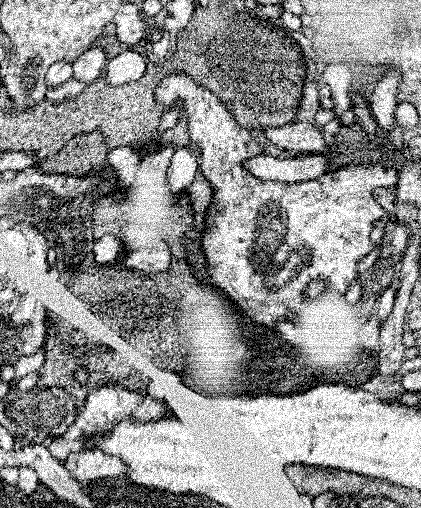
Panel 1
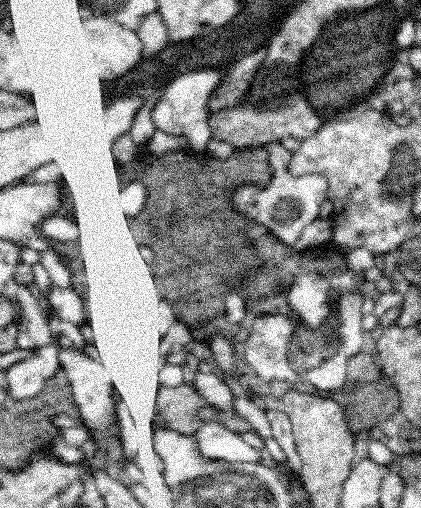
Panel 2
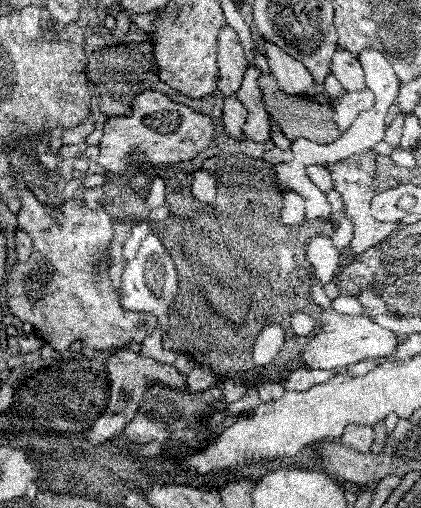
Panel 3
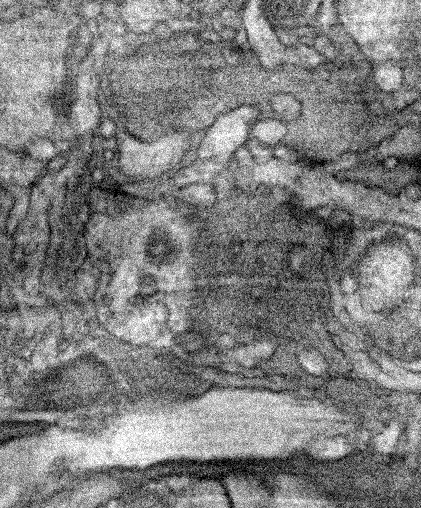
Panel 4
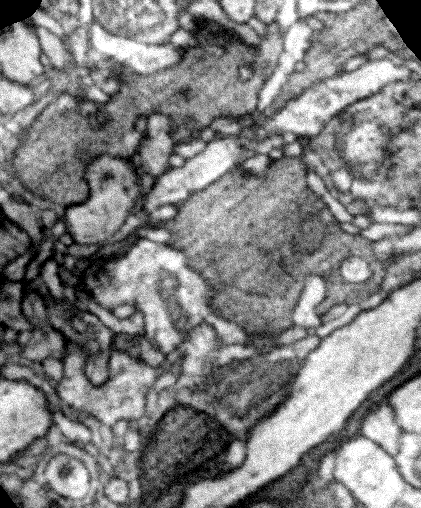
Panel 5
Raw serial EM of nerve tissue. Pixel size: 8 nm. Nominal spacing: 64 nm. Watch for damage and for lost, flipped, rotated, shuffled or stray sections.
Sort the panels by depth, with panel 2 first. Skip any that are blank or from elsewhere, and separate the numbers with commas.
2, 3, 5, 4, 1

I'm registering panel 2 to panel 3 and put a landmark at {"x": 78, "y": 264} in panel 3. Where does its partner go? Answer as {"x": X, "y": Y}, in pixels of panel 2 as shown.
{"x": 370, "y": 194}

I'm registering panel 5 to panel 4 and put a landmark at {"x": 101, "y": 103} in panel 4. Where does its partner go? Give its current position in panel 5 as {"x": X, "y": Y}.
{"x": 31, "y": 200}

